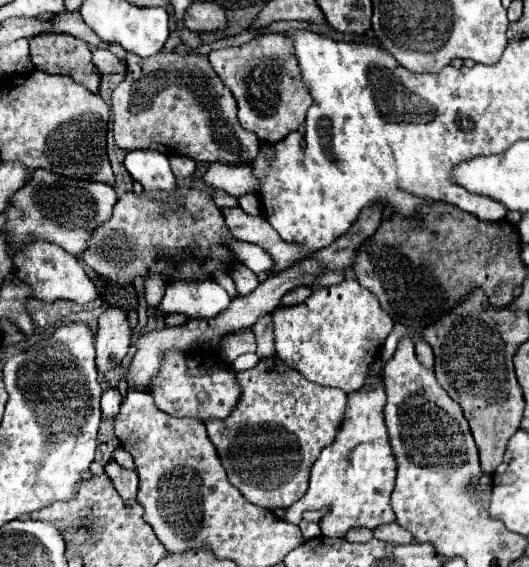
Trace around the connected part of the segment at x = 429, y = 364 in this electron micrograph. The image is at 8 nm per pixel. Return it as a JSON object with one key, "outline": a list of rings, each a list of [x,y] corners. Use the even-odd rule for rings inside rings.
{"outline":[[[416,340],[416,356],[426,368],[434,368],[434,354],[432,348],[424,340]]]}

